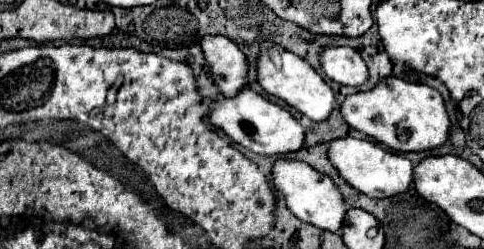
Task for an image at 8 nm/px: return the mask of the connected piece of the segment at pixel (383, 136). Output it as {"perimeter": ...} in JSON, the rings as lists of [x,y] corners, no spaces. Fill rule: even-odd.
{"perimeter":[[[385,77],[369,91],[359,91],[359,93],[347,95],[345,101],[339,107],[339,113],[341,113],[343,121],[349,127],[357,129],[363,135],[373,137],[377,143],[381,143],[381,145],[385,145],[393,151],[405,151],[405,153],[407,151],[425,151],[425,149],[439,147],[441,143],[447,141],[449,129],[451,129],[451,121],[449,121],[449,115],[443,107],[441,95],[435,89],[427,87],[427,85],[409,83],[409,81],[403,81],[399,77]]]}

